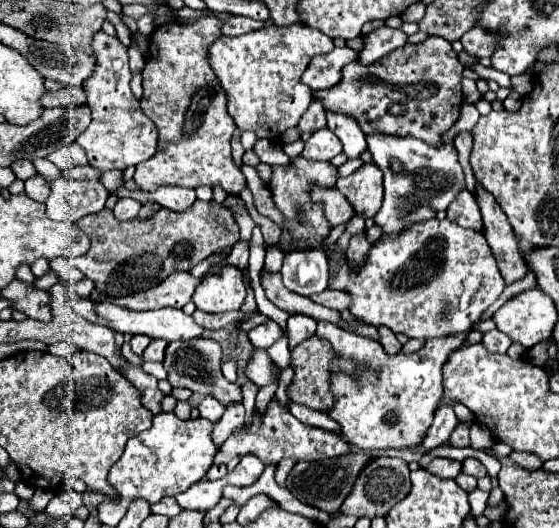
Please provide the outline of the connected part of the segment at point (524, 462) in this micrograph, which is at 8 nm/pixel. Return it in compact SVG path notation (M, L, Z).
M511 452L509 458L513 460L513 464L517 464L523 470L539 470L541 468L541 460L537 460L537 456L529 456L525 452Z

